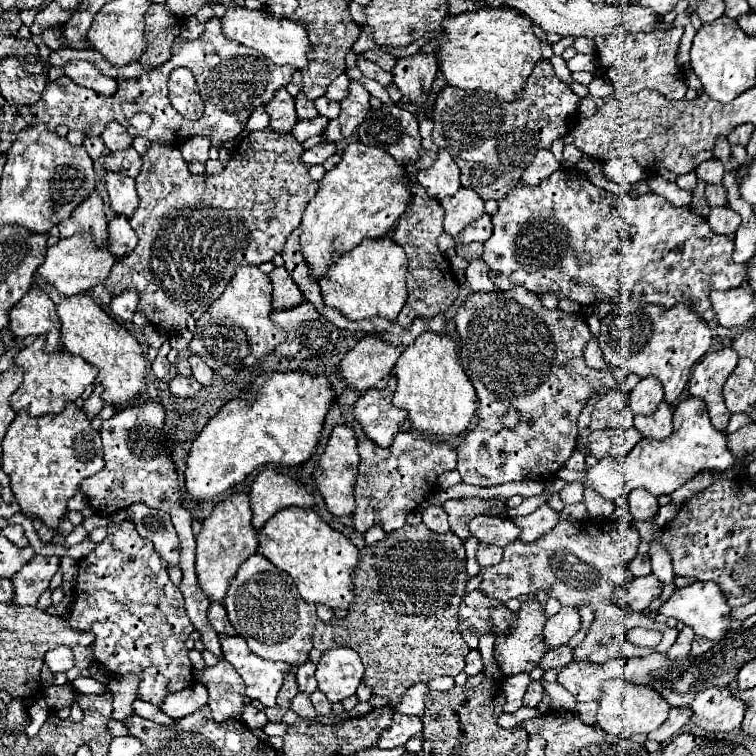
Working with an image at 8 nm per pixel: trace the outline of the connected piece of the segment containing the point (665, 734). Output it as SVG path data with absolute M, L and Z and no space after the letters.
M670 708L670 714L668 714L666 722L658 730L654 730L652 734L648 734L648 738L656 740L656 742L672 740L674 736L678 736L682 732L682 728L690 720L690 716L692 716L692 712L688 708Z

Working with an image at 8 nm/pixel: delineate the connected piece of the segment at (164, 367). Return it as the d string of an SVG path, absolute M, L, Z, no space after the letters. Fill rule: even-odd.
M166 342L166 344L158 350L156 360L152 362L152 372L154 372L156 378L164 378L164 376L168 374L168 370L170 370L170 364L168 364L168 360L166 360L168 350L170 350L170 346L168 346L168 342Z

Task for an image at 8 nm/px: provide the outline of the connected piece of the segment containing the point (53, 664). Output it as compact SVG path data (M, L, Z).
M58 646L58 648L52 648L46 652L44 656L44 662L46 666L52 670L52 672L66 672L74 666L74 660L72 660L72 650L68 646Z

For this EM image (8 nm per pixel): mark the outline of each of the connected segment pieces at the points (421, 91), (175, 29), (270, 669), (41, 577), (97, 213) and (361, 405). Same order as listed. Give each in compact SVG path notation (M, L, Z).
M416 52L406 58L398 58L392 76L394 84L400 88L404 96L410 98L412 104L420 108L420 114L426 116L426 92L430 90L434 78L436 78L436 56Z
M152 4L146 14L146 40L148 46L140 56L146 66L162 66L172 56L172 42L180 36L184 18L176 16L166 4Z
M222 636L220 644L222 644L224 660L228 660L236 668L236 672L242 676L242 680L246 682L246 696L252 700L260 700L264 706L276 706L276 694L284 682L284 674L288 672L288 664L286 662L270 662L270 660L256 656L248 648L248 644L242 636Z
M36 556L28 562L20 574L12 578L14 584L14 604L18 606L36 606L40 594L48 588L54 572L60 566L56 556Z
M94 190L84 202L80 202L80 206L70 214L70 218L66 218L64 222L58 224L62 238L72 236L78 230L88 230L92 232L94 240L98 244L104 244L106 240L106 214L104 214L104 204L102 204L102 196L98 194L98 190Z
M392 378L390 384L382 390L380 388L366 390L354 406L354 416L360 422L364 434L382 448L388 448L392 444L394 436L400 432L408 418L406 410L396 408L392 404L394 388L396 380Z

